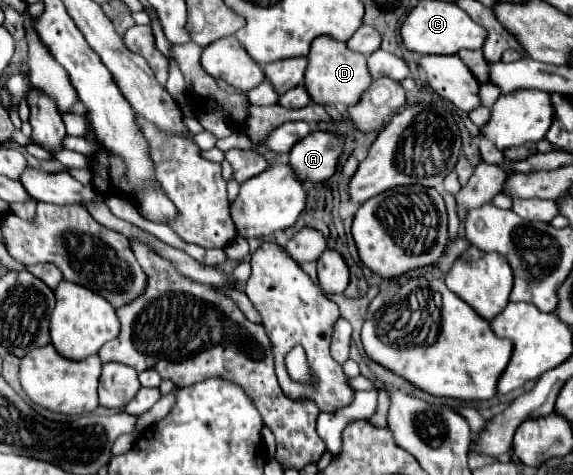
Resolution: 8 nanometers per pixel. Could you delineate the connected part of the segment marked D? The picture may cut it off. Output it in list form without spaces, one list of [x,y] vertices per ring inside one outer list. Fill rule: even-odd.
[[[327,35],[317,37],[311,43],[307,61],[309,61],[309,65],[307,65],[307,73],[305,73],[305,89],[313,103],[351,107],[359,101],[361,93],[365,93],[367,87],[371,85],[371,75],[367,71],[367,57],[347,49],[345,43],[335,41]]]

